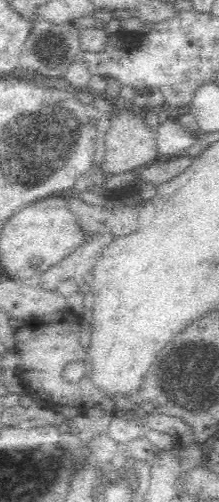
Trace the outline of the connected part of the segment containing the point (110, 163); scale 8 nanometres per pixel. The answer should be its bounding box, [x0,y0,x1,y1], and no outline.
[99,110,156,176]

